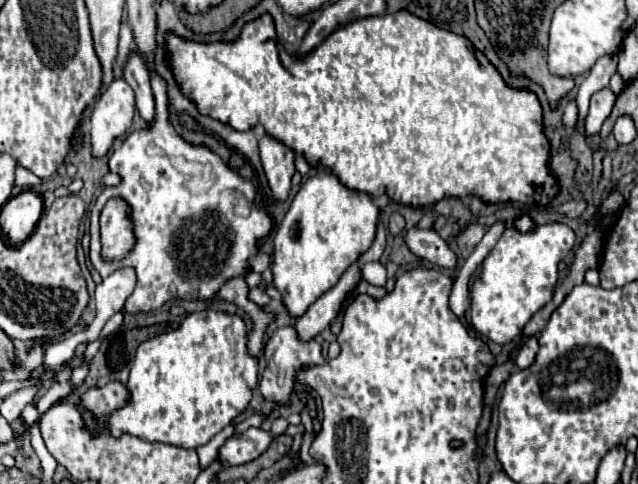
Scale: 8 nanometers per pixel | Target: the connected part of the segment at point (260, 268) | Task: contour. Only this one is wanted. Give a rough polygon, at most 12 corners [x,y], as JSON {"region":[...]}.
{"region":[[257,254],[249,260],[253,272],[265,272],[271,266],[269,254]]}

